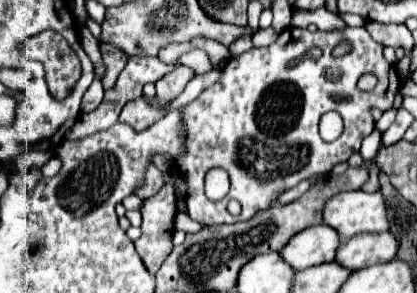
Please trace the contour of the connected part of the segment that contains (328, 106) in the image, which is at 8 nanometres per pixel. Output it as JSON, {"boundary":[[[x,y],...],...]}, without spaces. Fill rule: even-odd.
{"boundary":[[[288,27],[272,45],[252,47],[232,57],[224,67],[222,79],[202,91],[200,97],[184,109],[186,151],[178,163],[178,173],[188,181],[188,215],[206,225],[248,221],[302,179],[330,173],[332,165],[348,161],[352,153],[360,151],[362,139],[374,131],[370,109],[378,107],[386,111],[392,107],[398,91],[398,69],[384,59],[384,45],[372,41],[364,27],[316,33]],[[342,39],[352,43],[352,53],[332,57],[332,47]],[[310,47],[322,49],[318,61],[306,57]],[[296,57],[300,61],[288,69],[288,61]],[[364,73],[378,77],[372,91],[360,91],[356,85]],[[328,111],[338,111],[344,121],[342,135],[332,143],[326,143],[318,133],[320,115]],[[210,167],[224,167],[230,173],[228,197],[240,201],[240,215],[230,215],[224,201],[204,197],[204,175]]]}

